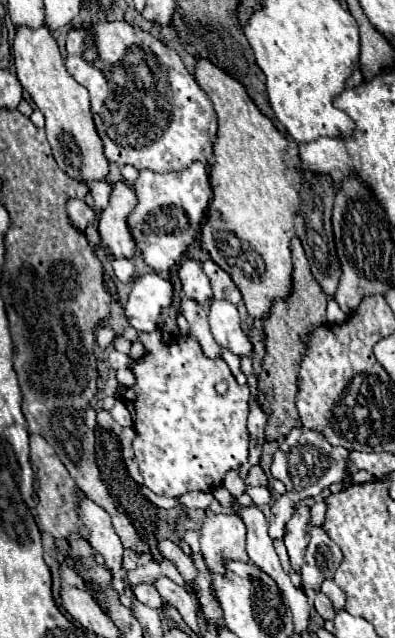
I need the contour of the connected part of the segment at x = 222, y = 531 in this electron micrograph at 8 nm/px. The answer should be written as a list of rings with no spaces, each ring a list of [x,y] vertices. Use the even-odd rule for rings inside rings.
[[[235,513],[209,515],[201,525],[201,553],[213,573],[225,573],[225,561],[247,563],[245,525]]]

